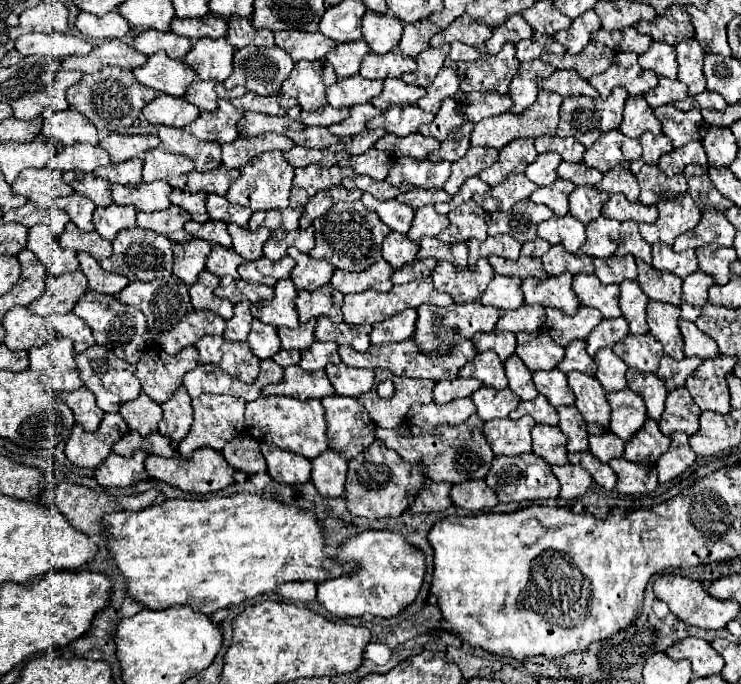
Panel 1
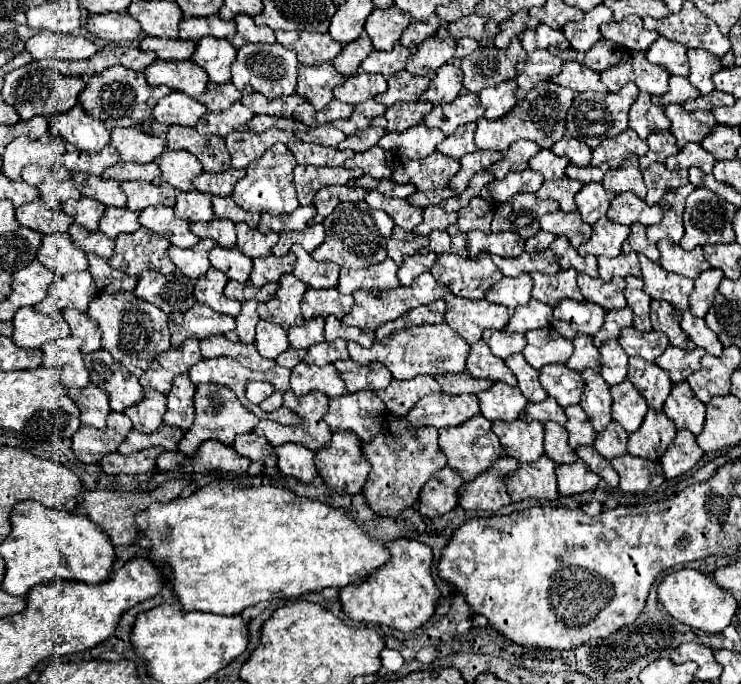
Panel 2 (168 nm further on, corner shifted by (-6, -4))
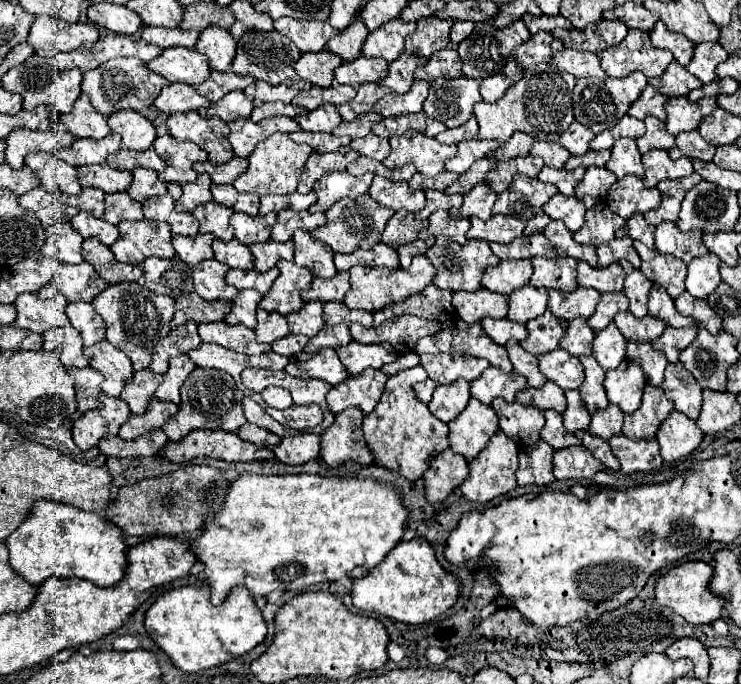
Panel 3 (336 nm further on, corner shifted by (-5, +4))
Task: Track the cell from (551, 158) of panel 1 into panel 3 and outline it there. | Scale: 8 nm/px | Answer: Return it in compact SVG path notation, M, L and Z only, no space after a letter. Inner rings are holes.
M535 142L531 148L531 156L541 156L545 166L563 168L565 160L571 156L559 142Z

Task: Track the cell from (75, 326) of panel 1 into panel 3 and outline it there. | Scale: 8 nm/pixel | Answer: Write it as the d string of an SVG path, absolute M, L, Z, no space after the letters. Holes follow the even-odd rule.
M71 302L67 306L69 322L81 332L83 344L91 346L105 338L105 322L89 302Z

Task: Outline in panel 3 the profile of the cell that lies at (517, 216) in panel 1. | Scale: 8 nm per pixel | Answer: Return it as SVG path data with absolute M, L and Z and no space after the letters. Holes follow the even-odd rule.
M517 174L509 188L499 194L493 206L493 214L507 214L519 220L529 220L553 194L557 194L553 184L543 184L537 178Z

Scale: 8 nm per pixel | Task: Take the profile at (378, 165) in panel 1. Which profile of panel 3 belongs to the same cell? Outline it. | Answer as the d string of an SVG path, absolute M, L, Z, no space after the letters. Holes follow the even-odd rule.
M375 134L371 136L365 136L365 138L355 138L351 140L349 144L351 150L363 154L363 156L369 156L369 158L375 158L375 160L385 160L389 156L389 142L387 138L379 138Z

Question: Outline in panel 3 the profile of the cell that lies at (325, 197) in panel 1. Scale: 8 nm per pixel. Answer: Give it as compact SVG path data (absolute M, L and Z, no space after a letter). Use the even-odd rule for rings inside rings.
M347 172L327 174L323 176L323 180L319 180L319 184L315 184L315 192L319 200L309 208L309 212L327 212L343 196L365 194L369 190L369 184L371 182L355 178Z

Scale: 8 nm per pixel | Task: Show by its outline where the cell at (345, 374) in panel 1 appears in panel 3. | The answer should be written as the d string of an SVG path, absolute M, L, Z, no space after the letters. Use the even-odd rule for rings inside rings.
M353 340L347 346L337 348L337 354L339 354L341 362L345 364L345 368L349 370L349 374L359 374L365 368L381 368L383 364L397 360L397 354L385 342L363 346Z

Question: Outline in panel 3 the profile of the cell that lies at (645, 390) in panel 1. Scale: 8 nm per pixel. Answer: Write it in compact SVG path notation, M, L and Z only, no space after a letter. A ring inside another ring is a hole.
M629 342L627 344L627 358L637 362L643 368L649 384L661 386L663 370L667 366L667 358L663 356L663 352L653 350L653 346L649 342Z

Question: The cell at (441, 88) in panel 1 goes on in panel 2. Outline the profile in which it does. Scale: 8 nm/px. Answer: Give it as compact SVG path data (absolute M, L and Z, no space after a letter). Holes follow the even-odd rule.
M448 62L436 72L436 78L430 82L430 88L420 96L420 100L432 102L434 106L446 104L446 102L452 102L462 88L464 86L462 86L460 66L456 66L454 62Z

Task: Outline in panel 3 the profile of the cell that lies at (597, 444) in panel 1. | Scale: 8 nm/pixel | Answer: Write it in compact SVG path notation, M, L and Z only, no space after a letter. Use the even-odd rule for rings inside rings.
M609 404L609 408L603 408L591 416L589 432L595 436L601 436L603 440L609 440L615 434L621 434L623 426L623 412L619 406Z

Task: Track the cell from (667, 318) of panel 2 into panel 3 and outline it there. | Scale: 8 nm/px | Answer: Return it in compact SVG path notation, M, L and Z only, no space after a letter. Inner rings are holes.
M653 284L651 292L649 292L649 314L655 318L661 318L665 324L669 324L673 328L683 328L683 326L695 324L695 320L691 320L691 316L683 316L677 312L673 298L659 284Z

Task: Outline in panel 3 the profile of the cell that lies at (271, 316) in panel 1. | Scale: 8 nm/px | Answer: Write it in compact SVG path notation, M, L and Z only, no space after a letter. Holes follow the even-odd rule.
M279 260L277 268L281 274L273 282L271 290L261 298L259 308L269 312L279 312L285 316L303 306L301 292L309 288L313 274L309 272L309 268L295 266L293 262L287 262L287 260Z

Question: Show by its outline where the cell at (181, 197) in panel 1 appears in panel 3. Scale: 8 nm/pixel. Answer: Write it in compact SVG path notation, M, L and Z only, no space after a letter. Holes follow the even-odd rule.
M199 174L199 178L193 184L183 184L183 196L175 202L175 208L181 212L191 212L199 204L205 204L211 198L211 178L207 174Z

